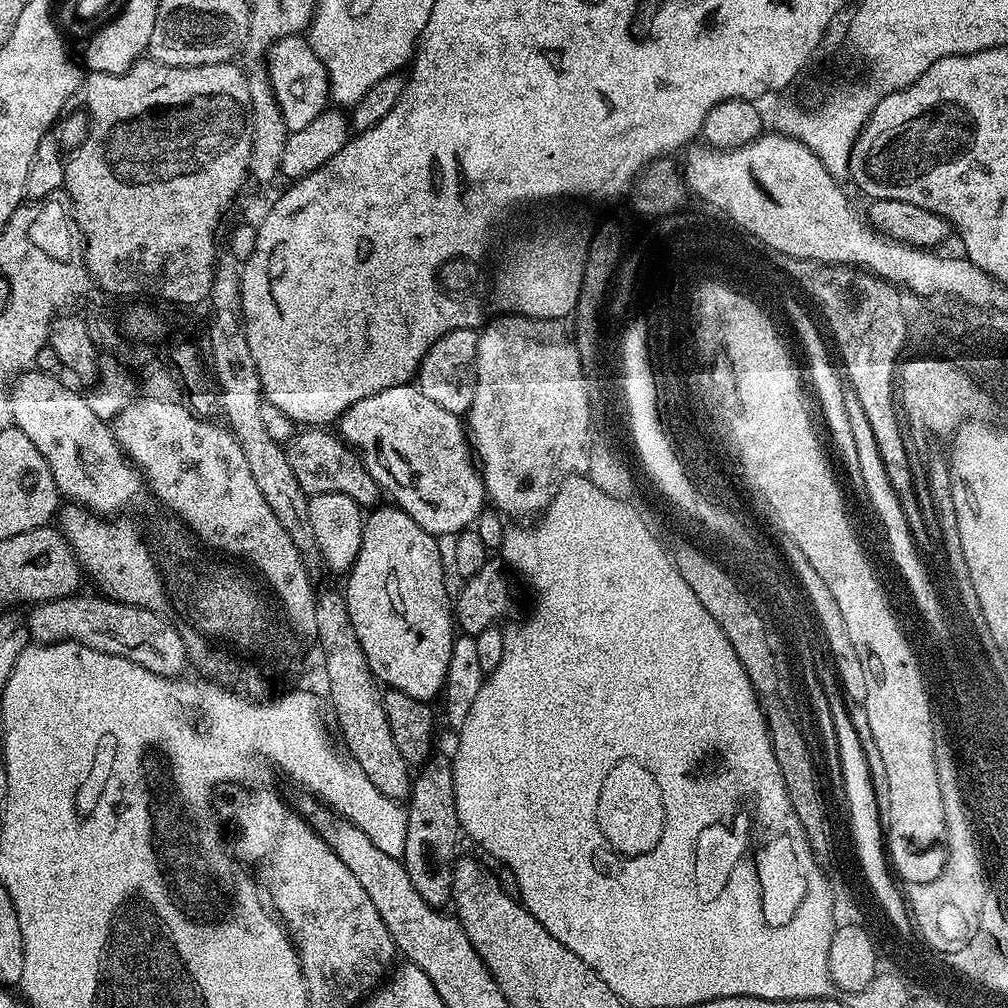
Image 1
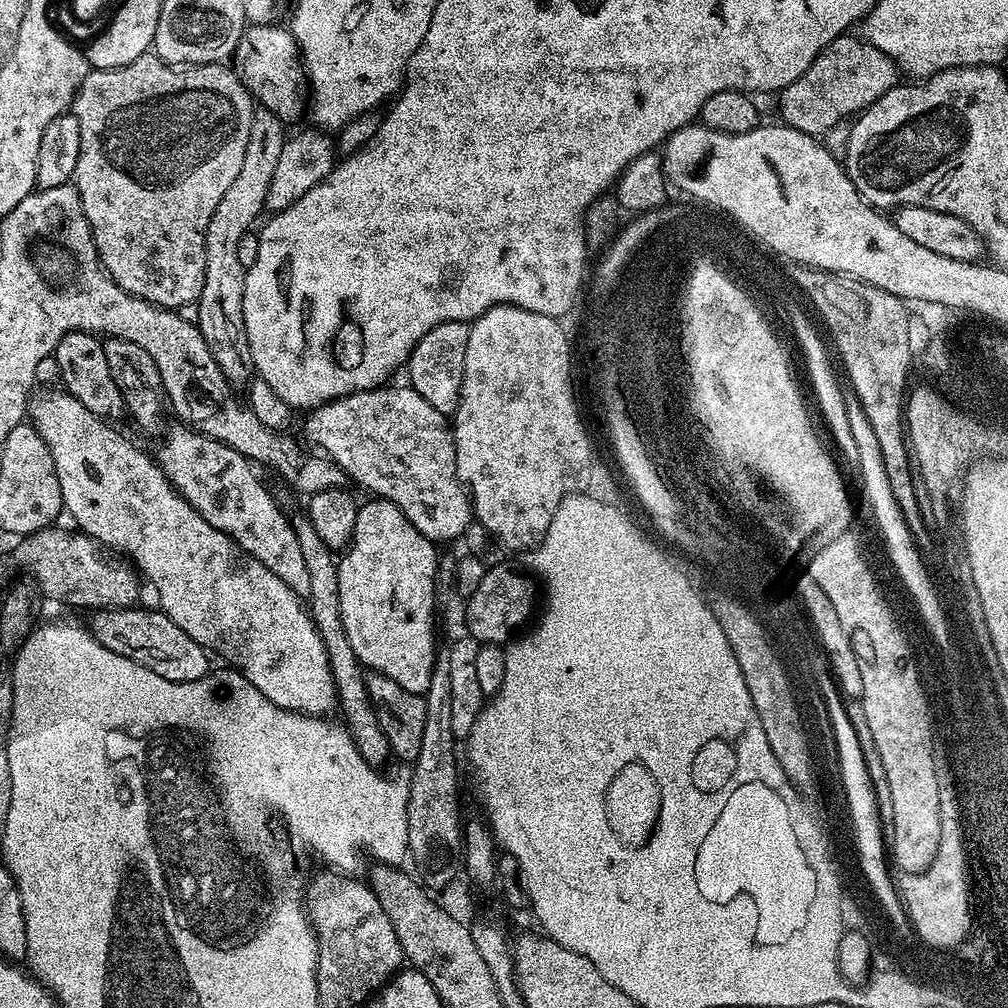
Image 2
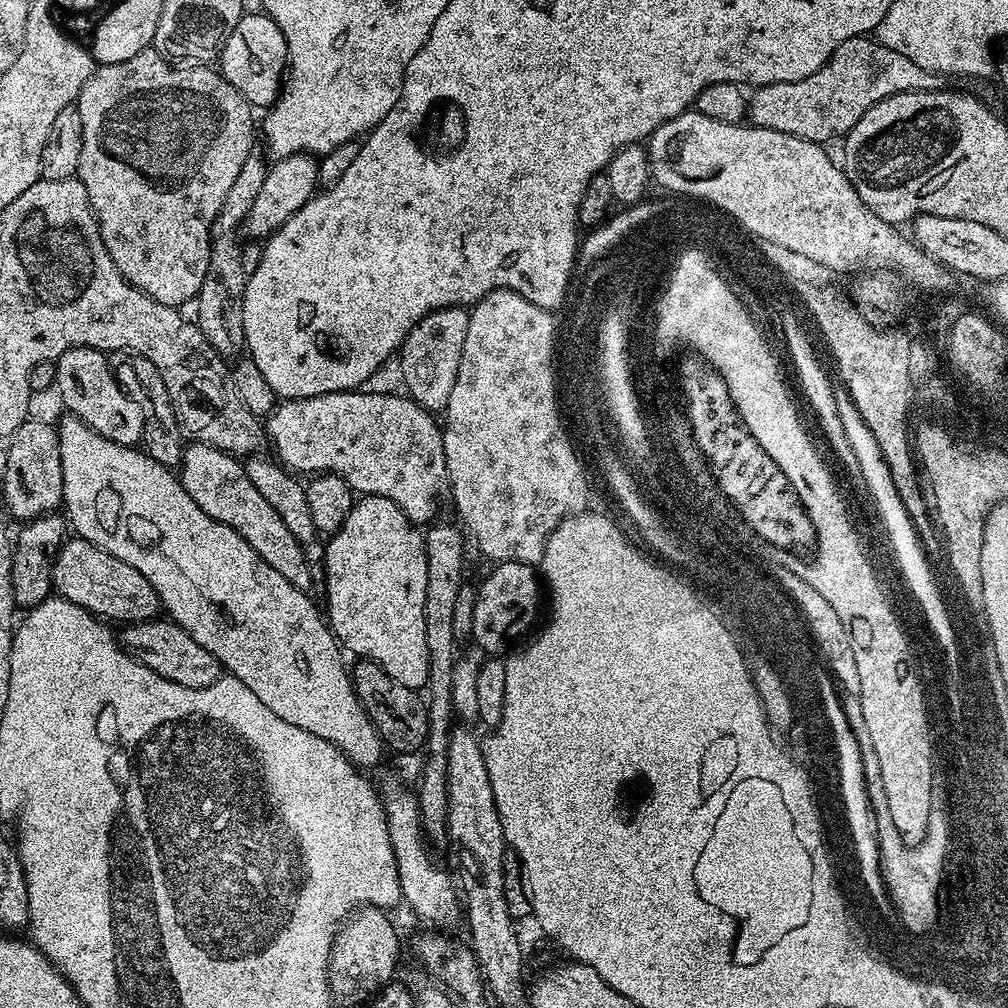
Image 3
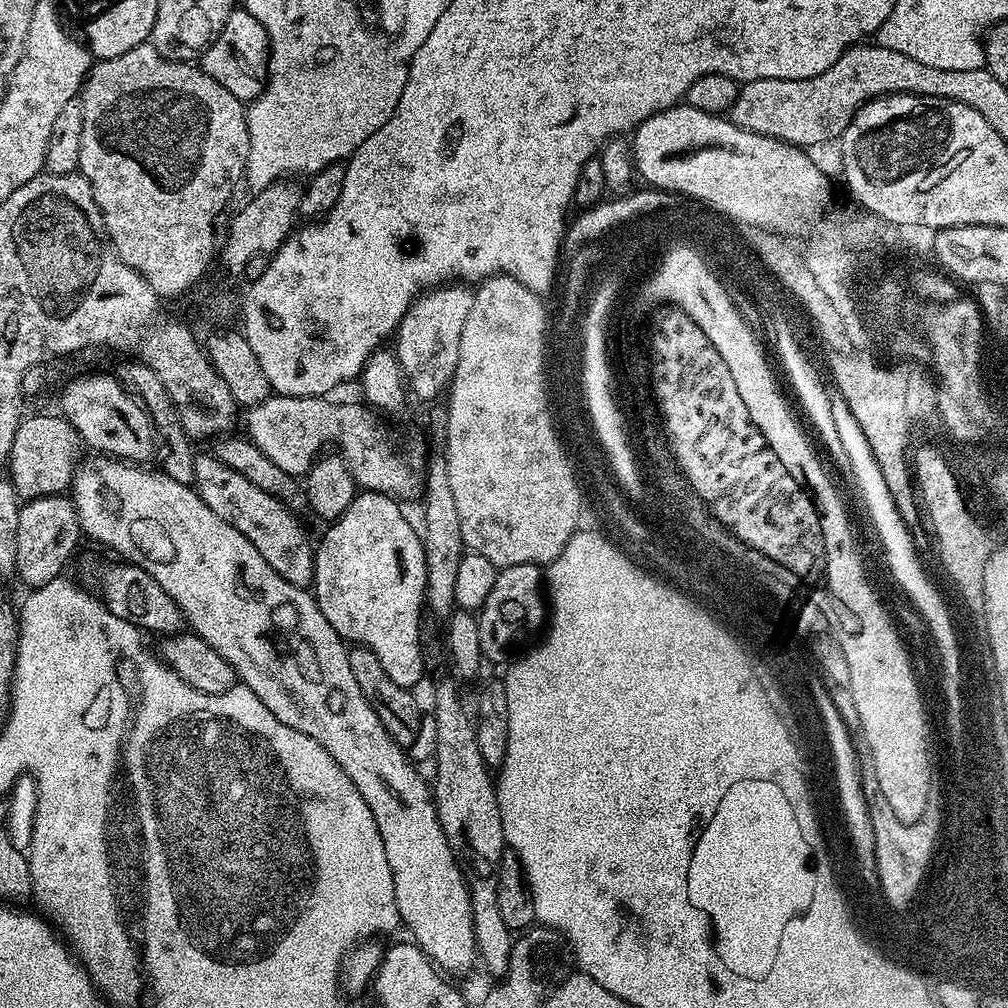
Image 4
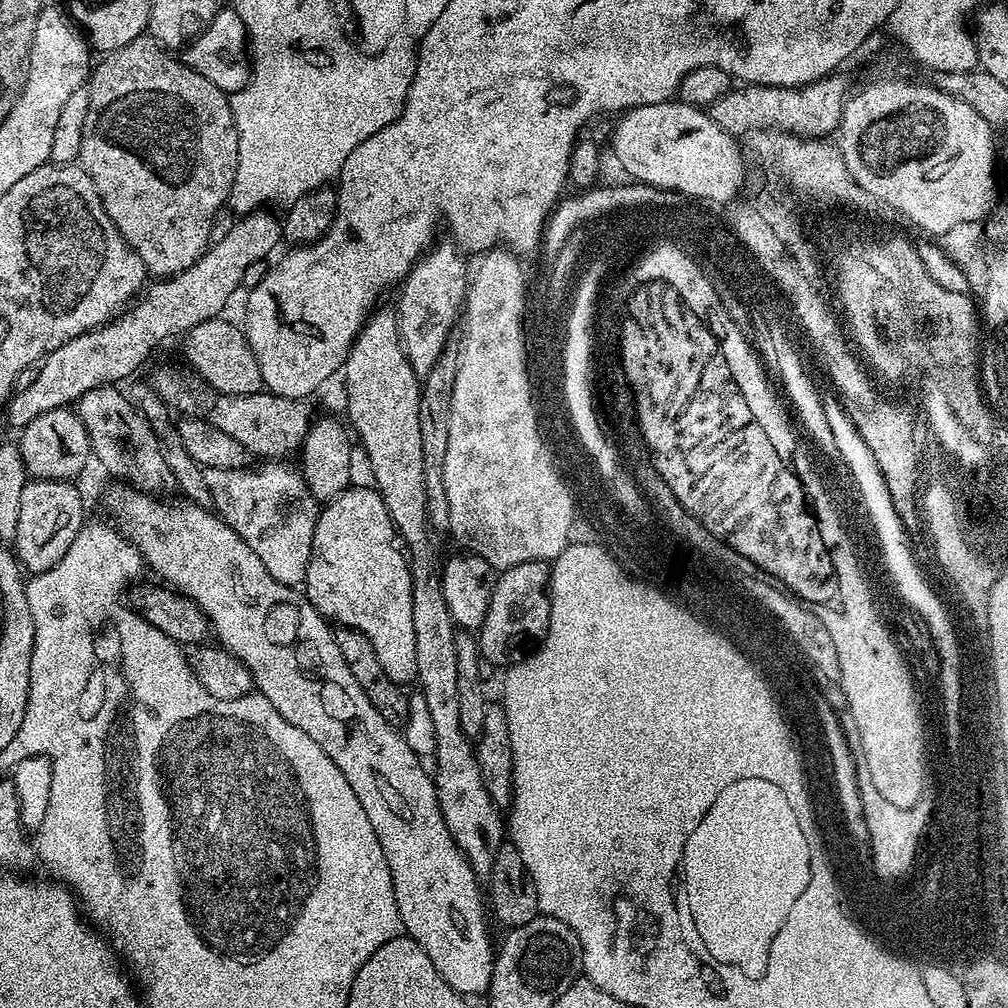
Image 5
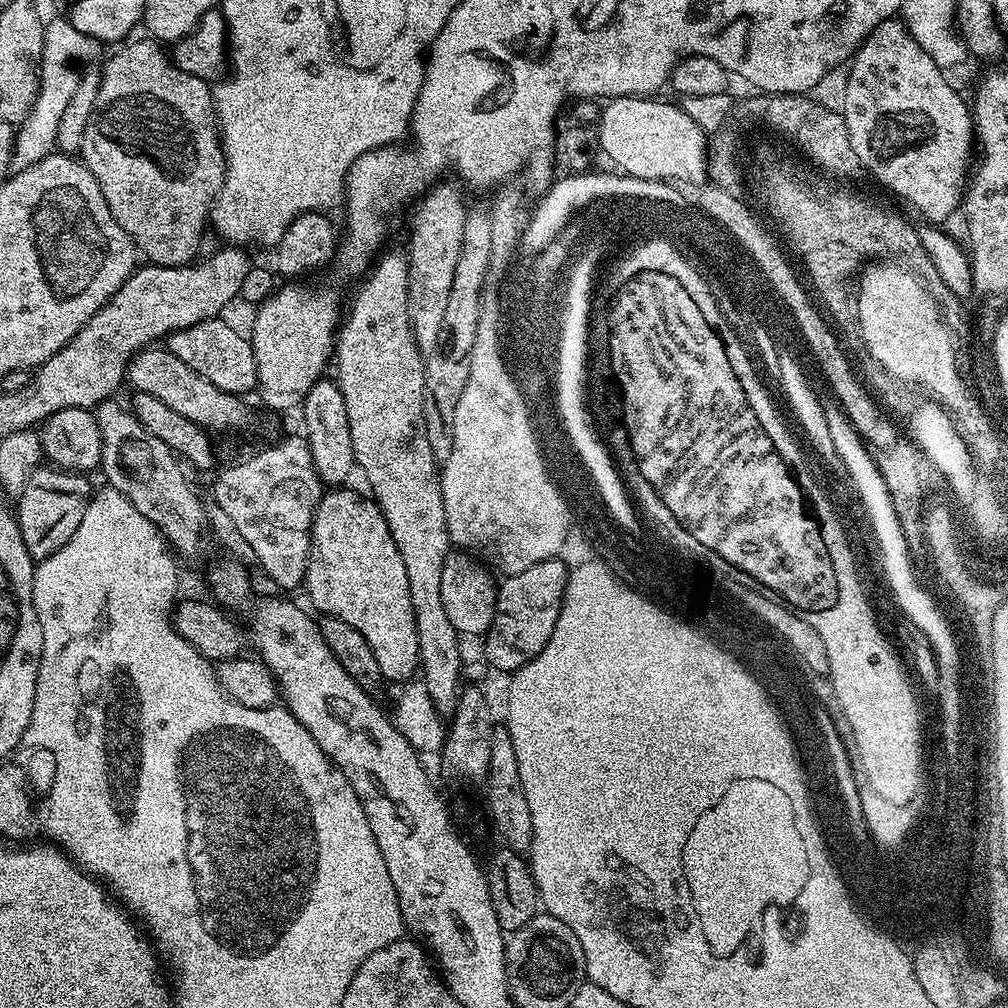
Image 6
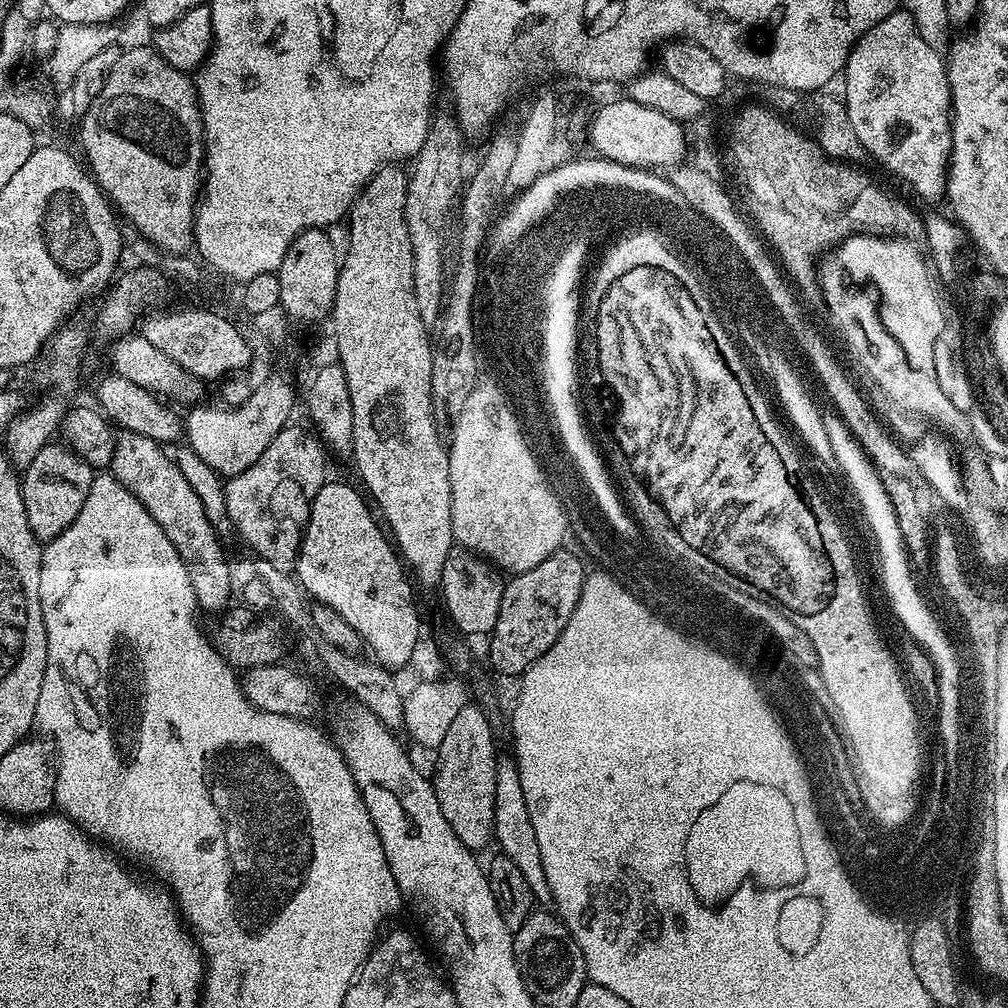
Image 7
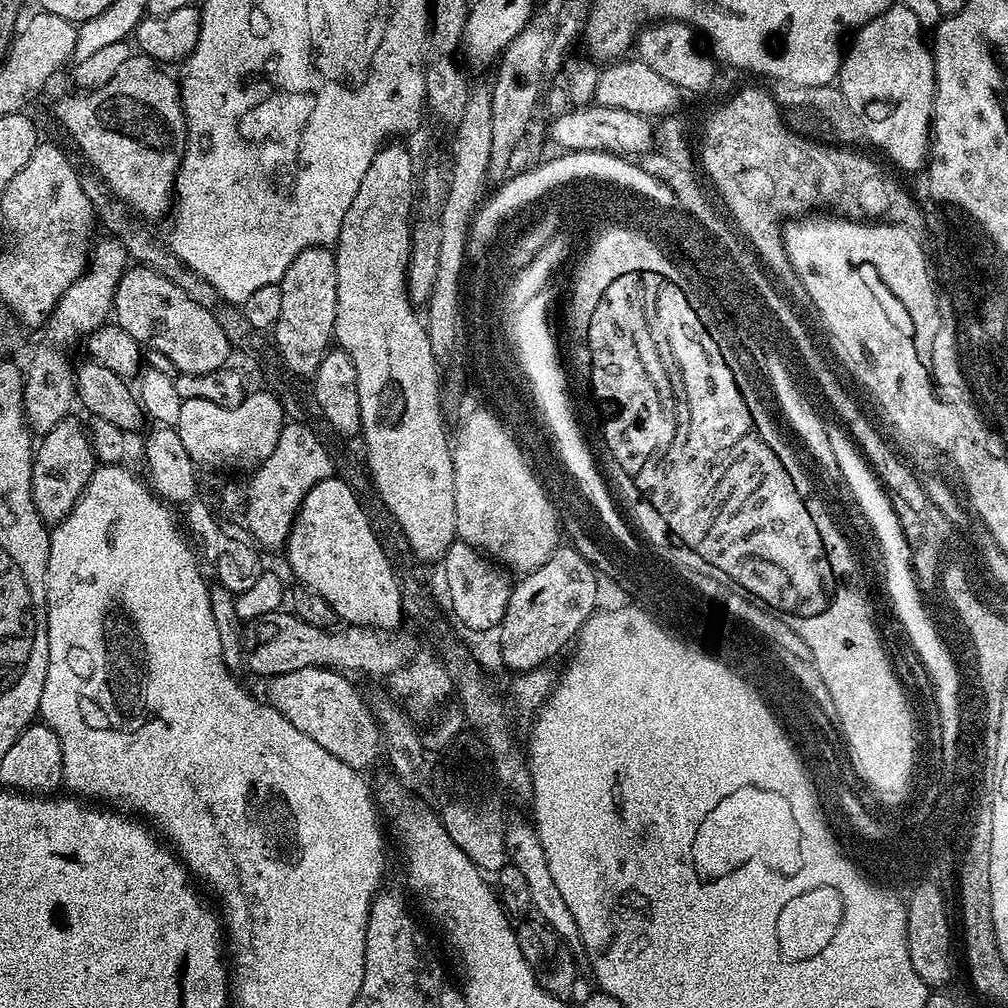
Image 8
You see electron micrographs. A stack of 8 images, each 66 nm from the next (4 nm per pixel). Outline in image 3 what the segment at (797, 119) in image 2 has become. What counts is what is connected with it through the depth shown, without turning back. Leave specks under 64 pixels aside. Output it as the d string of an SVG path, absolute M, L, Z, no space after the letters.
M871 35L855 36L842 42L842 46L838 46L838 50L830 54L822 70L814 70L810 78L798 78L798 82L759 85L753 91L756 93L751 93L746 116L755 127L778 130L782 134L794 134L798 138L806 138L810 142L824 146L827 145L827 140L839 141L847 137L848 132L862 118L862 114L866 114L866 110L870 110L878 102L903 92L938 92L945 87L945 84L945 77L940 73L925 70L922 66L918 66L918 62L910 62L906 54L898 54L898 50L890 50L890 46L881 44Z

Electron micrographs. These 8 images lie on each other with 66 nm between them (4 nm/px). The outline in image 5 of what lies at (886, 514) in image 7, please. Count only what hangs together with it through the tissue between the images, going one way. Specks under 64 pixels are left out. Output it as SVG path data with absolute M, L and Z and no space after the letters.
M825 387L819 393L822 409L826 414L827 425L834 434L835 445L846 466L849 467L849 474L853 476L856 488L861 494L862 502L865 503L868 511L869 522L873 524L876 536L884 536L884 544L892 544L892 552L896 552L896 544L900 544L900 533L905 531L898 514L895 512L894 503L890 502L890 490L886 490L886 482L882 478L882 470L878 470L878 462L874 460L874 454L866 442L862 442L862 434L856 428L855 419L849 415L845 401L837 395L836 390Z

